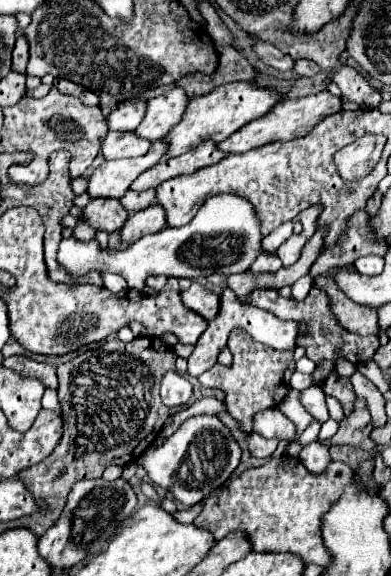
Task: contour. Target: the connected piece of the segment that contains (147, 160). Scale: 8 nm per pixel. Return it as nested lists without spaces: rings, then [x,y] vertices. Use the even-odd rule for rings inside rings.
[[[153,141],[151,149],[135,159],[105,161],[89,177],[87,193],[91,197],[115,197],[121,199],[131,183],[149,167],[157,165],[167,155],[169,145],[165,141]]]

